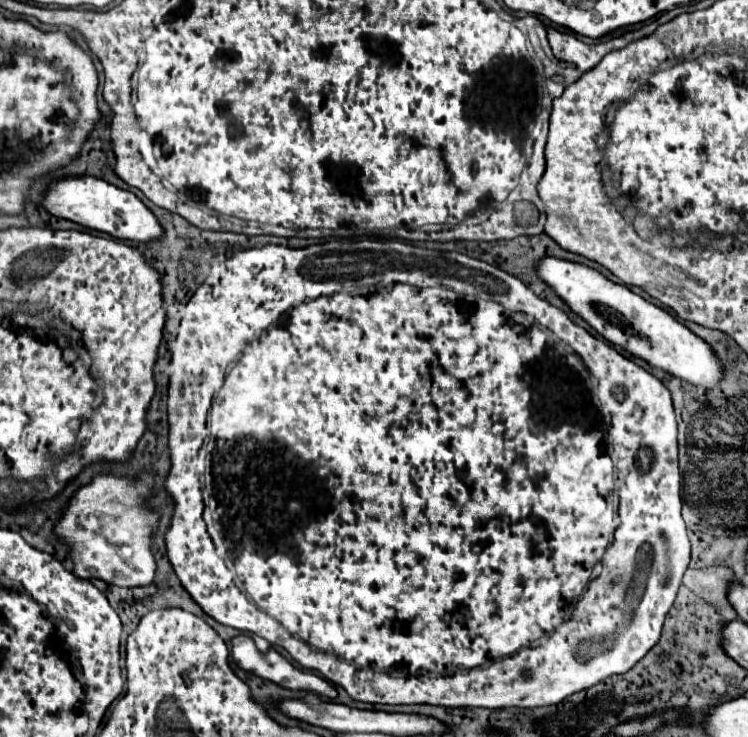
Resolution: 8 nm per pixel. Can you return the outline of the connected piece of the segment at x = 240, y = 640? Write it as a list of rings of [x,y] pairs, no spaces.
[[[236,635],[236,637],[232,639],[232,653],[230,653],[230,655],[232,655],[234,663],[236,663],[240,669],[250,671],[250,673],[254,673],[254,675],[258,675],[258,677],[262,677],[262,679],[268,679],[268,681],[272,681],[272,683],[276,683],[276,685],[280,685],[280,687],[284,687],[284,689],[310,691],[310,693],[322,695],[322,697],[326,697],[326,699],[336,699],[336,695],[338,695],[336,687],[330,685],[330,681],[326,681],[324,677],[320,677],[320,675],[316,675],[316,673],[302,671],[302,669],[294,667],[294,665],[292,665],[286,657],[282,657],[276,649],[270,649],[270,651],[266,651],[266,653],[260,653],[260,651],[256,649],[254,641],[252,641],[248,635]]]

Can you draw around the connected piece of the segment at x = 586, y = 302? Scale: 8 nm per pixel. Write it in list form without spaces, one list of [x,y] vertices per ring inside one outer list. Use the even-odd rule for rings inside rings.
[[[546,257],[538,263],[538,275],[566,301],[566,305],[574,313],[578,313],[588,325],[592,325],[606,341],[648,361],[652,367],[660,367],[692,383],[694,387],[714,389],[718,385],[722,377],[722,363],[714,355],[712,347],[696,337],[690,329],[680,325],[670,313],[632,293],[626,285],[612,283],[602,273],[586,265],[554,257]]]

